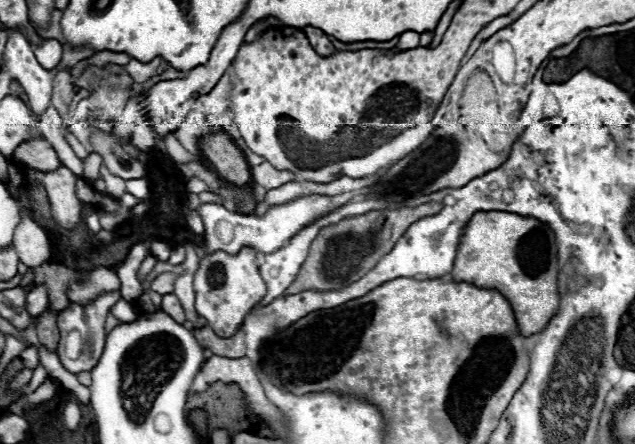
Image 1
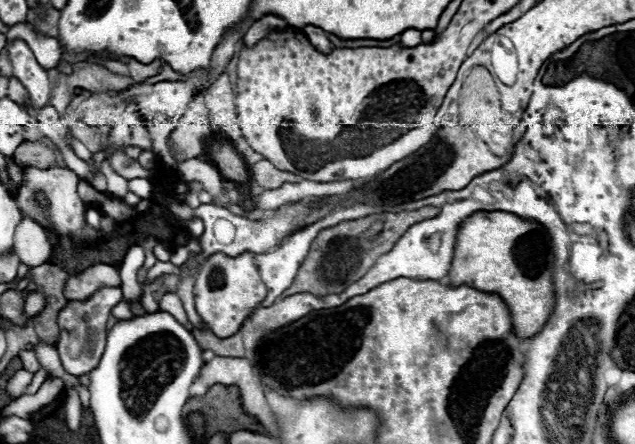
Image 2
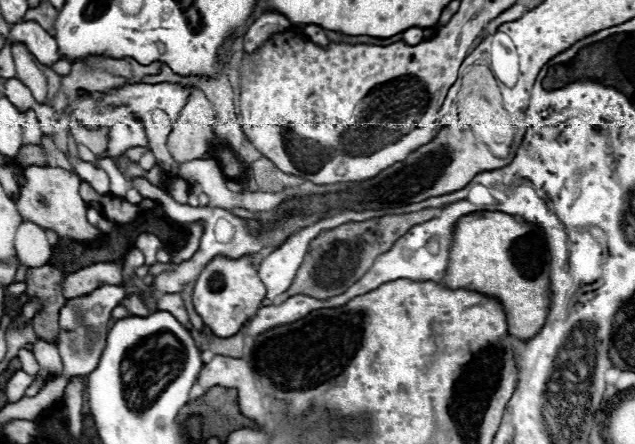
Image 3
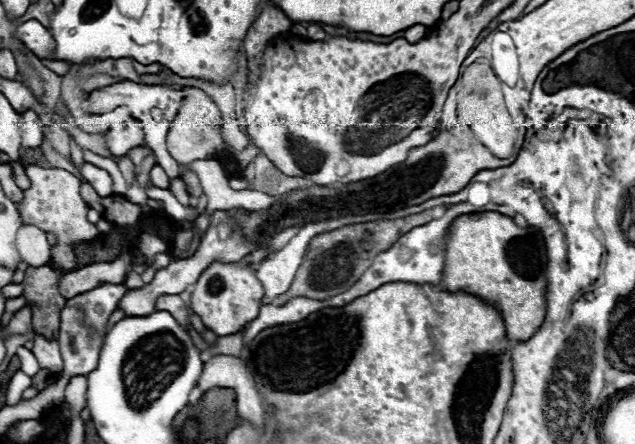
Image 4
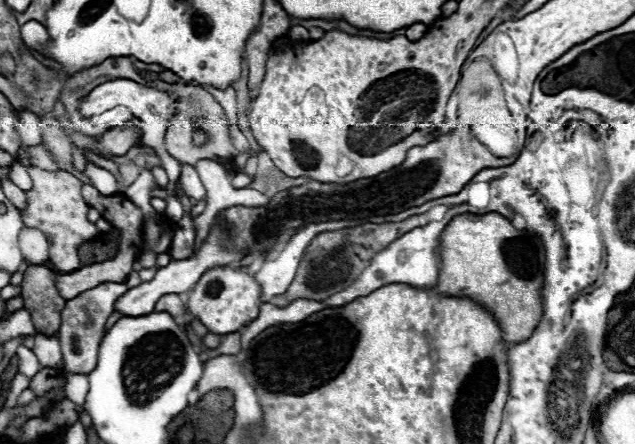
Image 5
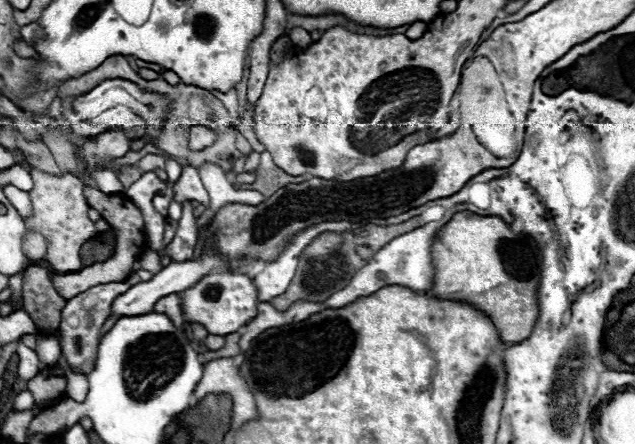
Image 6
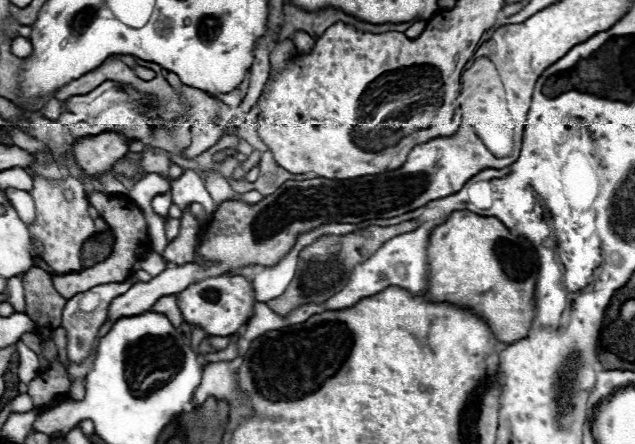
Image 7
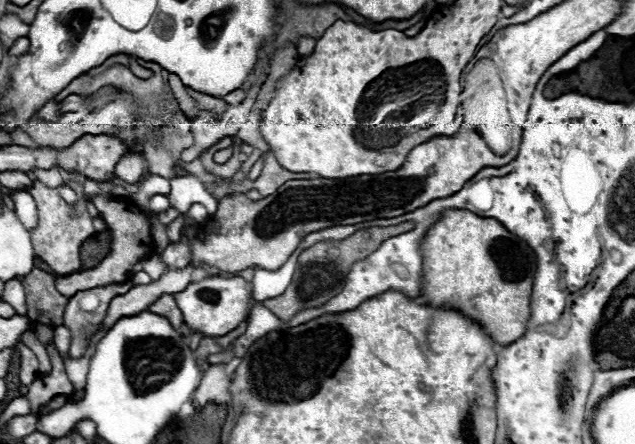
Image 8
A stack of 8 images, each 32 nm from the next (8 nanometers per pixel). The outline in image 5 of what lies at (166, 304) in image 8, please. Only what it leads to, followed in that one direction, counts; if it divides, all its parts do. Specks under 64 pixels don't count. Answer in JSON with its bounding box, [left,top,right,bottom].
[156,294,188,326]

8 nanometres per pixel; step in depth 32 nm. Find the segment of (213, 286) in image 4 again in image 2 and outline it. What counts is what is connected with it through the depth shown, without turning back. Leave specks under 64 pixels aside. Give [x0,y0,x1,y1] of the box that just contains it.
[194,252,266,338]

